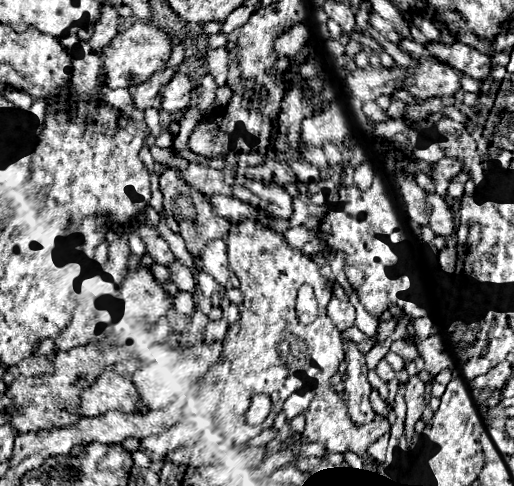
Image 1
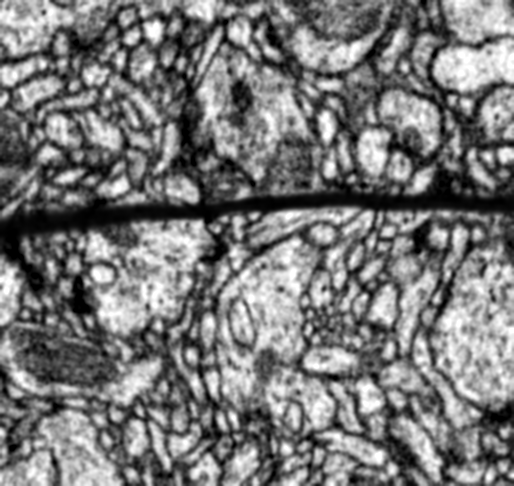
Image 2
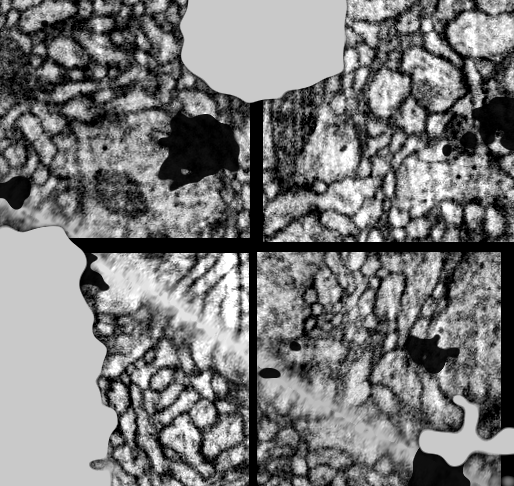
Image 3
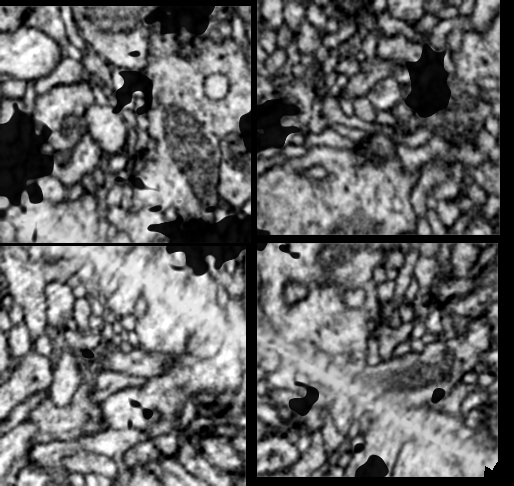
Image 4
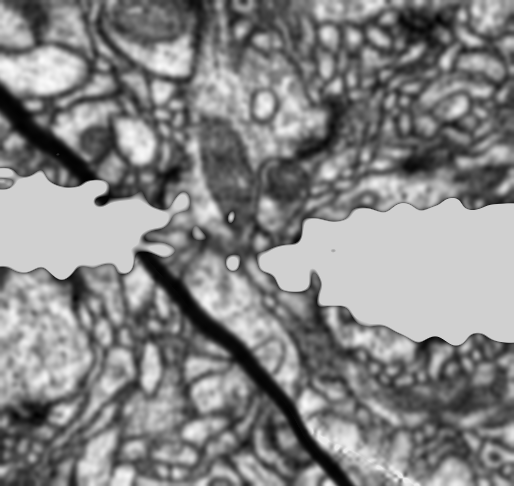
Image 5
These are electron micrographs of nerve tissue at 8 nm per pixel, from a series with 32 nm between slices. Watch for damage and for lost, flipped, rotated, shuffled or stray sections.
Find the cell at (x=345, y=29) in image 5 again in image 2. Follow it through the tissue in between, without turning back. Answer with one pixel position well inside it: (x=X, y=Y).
(x=155, y=28)

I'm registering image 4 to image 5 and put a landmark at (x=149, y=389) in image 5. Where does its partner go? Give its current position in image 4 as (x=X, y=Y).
(x=62, y=398)

